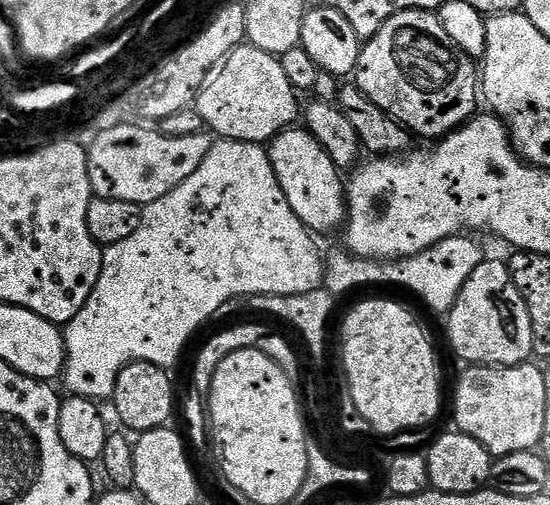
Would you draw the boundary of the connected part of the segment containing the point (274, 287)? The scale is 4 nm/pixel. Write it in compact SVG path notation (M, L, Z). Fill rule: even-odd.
M231 138L218 140L211 145L208 156L204 156L204 164L184 180L184 184L176 184L168 196L160 196L160 200L152 200L142 207L140 228L128 236L128 240L120 240L120 244L112 244L102 251L102 267L100 280L96 280L96 288L92 288L92 296L88 296L88 304L76 312L72 321L64 327L66 339L66 369L64 383L66 394L76 398L91 400L113 399L118 374L128 364L147 362L163 368L171 368L178 362L182 349L190 342L190 337L217 312L221 306L229 304L233 298L249 299L255 294L275 294L276 296L296 296L304 292L321 290L324 286L324 258L318 255L315 235L292 212L292 204L288 204L288 196L284 196L284 188L280 188L280 180L276 180L276 172L270 163L270 151L265 145L256 142L237 142Z

